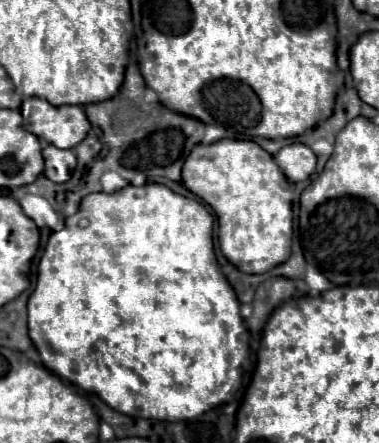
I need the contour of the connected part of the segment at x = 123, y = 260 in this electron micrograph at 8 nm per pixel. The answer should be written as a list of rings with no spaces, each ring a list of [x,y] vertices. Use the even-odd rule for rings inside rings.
[[[129,184],[129,186],[125,186],[125,188],[117,190],[117,192],[111,192],[111,194],[99,192],[99,194],[89,194],[89,196],[85,196],[85,198],[81,200],[81,204],[79,204],[77,214],[73,214],[73,216],[69,216],[69,218],[65,220],[65,228],[53,232],[53,234],[49,236],[49,240],[45,246],[45,252],[43,252],[43,256],[41,256],[41,260],[39,260],[39,266],[37,266],[37,286],[35,286],[35,290],[31,292],[31,296],[29,296],[27,310],[29,310],[29,336],[31,336],[33,344],[35,344],[35,348],[39,350],[39,356],[41,356],[41,360],[43,360],[43,366],[49,368],[53,374],[57,374],[59,378],[69,380],[71,384],[75,384],[75,386],[79,386],[79,388],[83,388],[83,390],[87,390],[87,392],[95,392],[103,402],[107,402],[113,410],[117,410],[117,412],[121,412],[121,414],[127,414],[127,416],[133,416],[133,418],[165,420],[165,422],[191,420],[191,418],[197,418],[197,416],[201,416],[203,412],[207,412],[207,410],[211,410],[211,408],[215,408],[215,406],[221,406],[231,402],[233,400],[233,391],[242,390],[241,387],[235,389],[233,386],[238,385],[238,381],[241,377],[241,370],[238,366],[241,366],[243,358],[247,356],[249,332],[247,332],[245,322],[243,322],[243,318],[241,318],[241,314],[239,314],[239,300],[237,300],[233,288],[229,286],[227,278],[221,274],[219,264],[217,264],[217,260],[215,260],[215,252],[213,252],[213,216],[211,216],[211,212],[209,212],[201,202],[191,200],[191,198],[185,198],[185,196],[181,196],[181,194],[175,194],[173,190],[169,190],[169,188],[163,186],[163,184],[143,184],[143,186],[133,186],[133,184]],[[83,218],[89,222],[85,228],[79,226],[79,220],[83,220]]]

